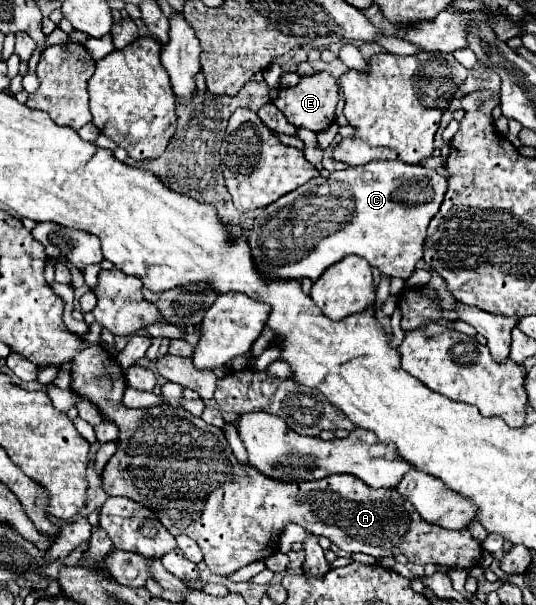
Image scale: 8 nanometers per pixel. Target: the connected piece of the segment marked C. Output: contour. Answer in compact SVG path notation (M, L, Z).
M374 160L374 162L368 162L364 166L348 166L346 170L340 170L340 172L332 172L328 178L322 178L318 176L316 180L310 180L306 182L306 186L302 188L296 188L294 192L278 198L276 202L272 202L270 206L264 208L264 212L254 220L254 226L248 234L248 244L250 244L250 250L252 250L252 256L254 256L254 266L258 268L258 272L262 272L264 278L268 280L302 280L302 278L308 278L312 282L316 282L322 272L330 266L334 266L338 260L344 260L346 256L350 254L356 254L356 256L362 256L370 262L370 266L378 268L384 276L398 276L402 280L406 280L414 270L416 270L416 262L422 258L422 246L424 246L424 238L426 238L426 228L428 228L428 222L438 214L440 210L440 204L444 200L444 194L446 194L446 188L448 188L448 180L444 176L440 176L438 172L434 170L428 170L424 166L410 166L410 164L402 164L400 160Z

